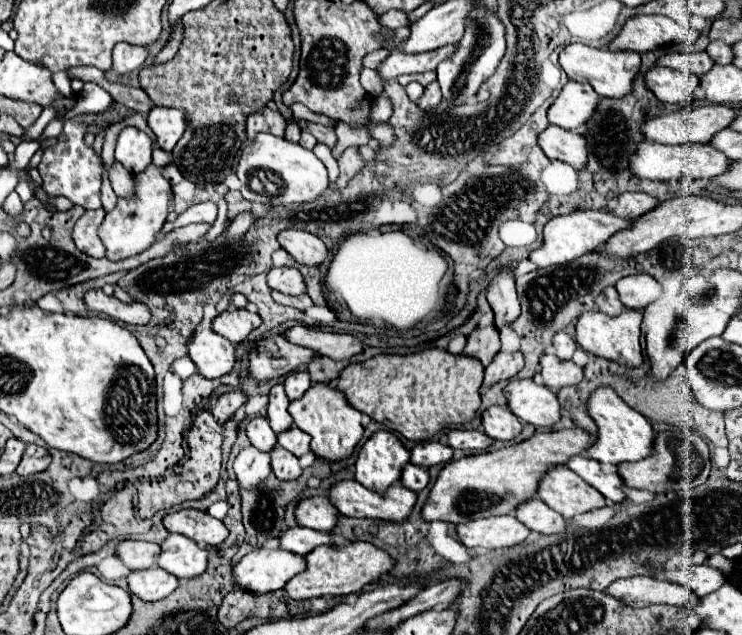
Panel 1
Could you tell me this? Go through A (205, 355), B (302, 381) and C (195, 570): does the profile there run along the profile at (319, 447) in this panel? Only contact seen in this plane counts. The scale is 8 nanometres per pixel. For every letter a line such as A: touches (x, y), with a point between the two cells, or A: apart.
A: apart
B: touches (302, 395)
C: apart

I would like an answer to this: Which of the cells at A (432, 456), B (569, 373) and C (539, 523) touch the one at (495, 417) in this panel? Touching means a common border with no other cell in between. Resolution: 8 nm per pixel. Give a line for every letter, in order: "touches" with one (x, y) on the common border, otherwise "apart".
A: apart
B: apart
C: apart

